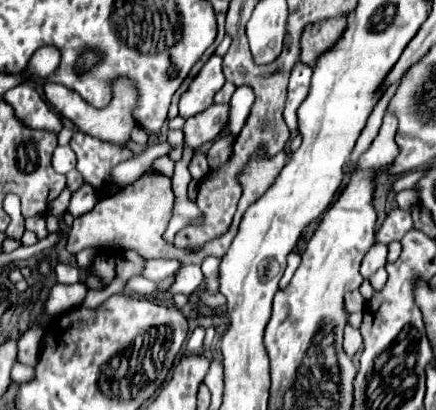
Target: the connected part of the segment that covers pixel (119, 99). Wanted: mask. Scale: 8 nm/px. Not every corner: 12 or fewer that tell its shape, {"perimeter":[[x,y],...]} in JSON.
{"perimeter":[[114,81],[112,101],[90,107],[76,92],[48,82],[51,107],[82,133],[126,145],[136,124],[138,89]]}

